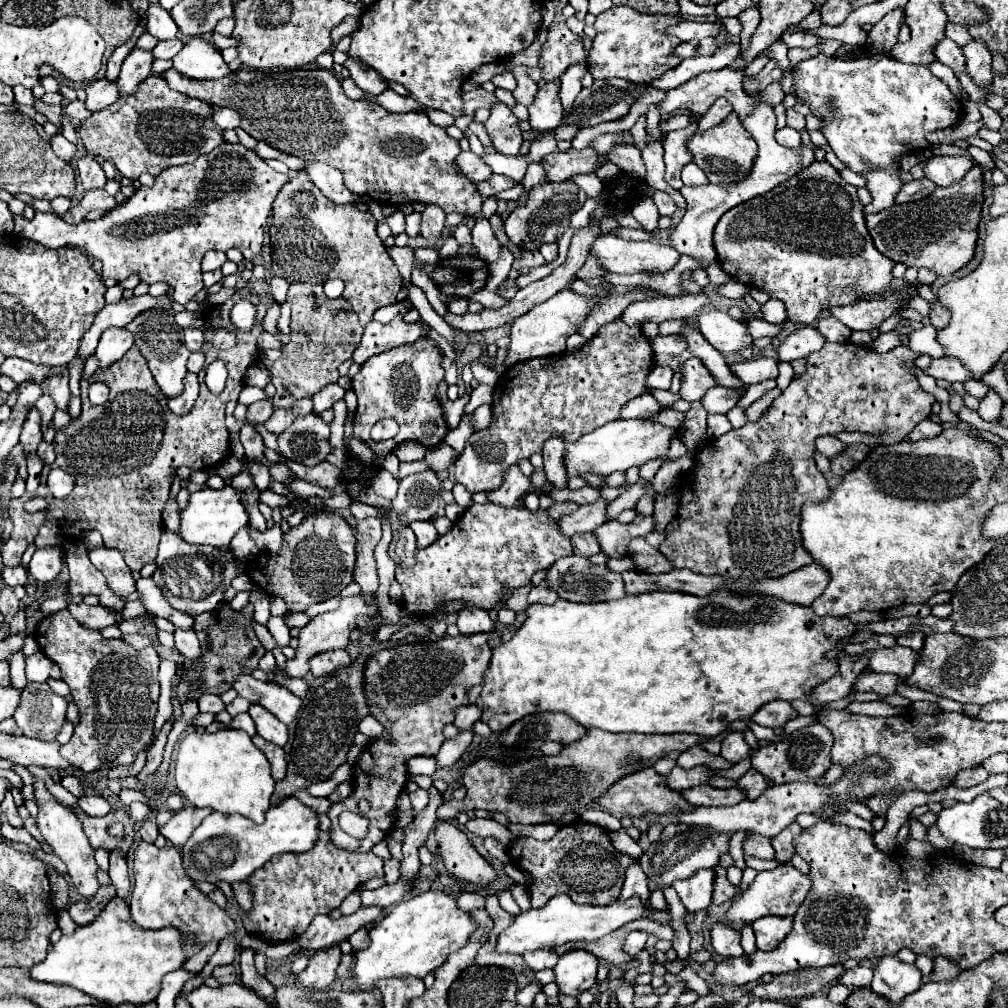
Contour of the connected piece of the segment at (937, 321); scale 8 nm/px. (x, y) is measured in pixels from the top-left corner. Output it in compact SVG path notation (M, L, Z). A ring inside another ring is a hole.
M936 300L930 302L930 318L932 318L932 326L936 330L942 330L950 322L950 312L940 304L940 300Z

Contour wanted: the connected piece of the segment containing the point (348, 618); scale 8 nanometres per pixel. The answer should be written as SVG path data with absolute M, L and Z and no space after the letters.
M374 592L372 594L372 602L366 602L364 594L356 594L356 596L348 596L348 598L342 598L340 600L340 608L334 610L334 612L326 612L326 614L320 614L316 618L312 618L298 634L298 640L300 640L300 646L296 650L296 658L294 660L288 660L286 666L284 666L284 674L288 676L304 676L308 672L308 658L314 656L314 654L320 654L320 652L326 652L326 650L334 650L334 648L346 648L348 642L350 642L350 632L356 628L356 622L360 616L374 616L378 612L378 594Z

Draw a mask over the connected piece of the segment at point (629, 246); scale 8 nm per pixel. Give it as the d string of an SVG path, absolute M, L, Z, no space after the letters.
M602 234L594 240L590 256L600 262L600 268L616 274L636 272L668 272L678 254L674 248L660 242L630 242L612 234Z

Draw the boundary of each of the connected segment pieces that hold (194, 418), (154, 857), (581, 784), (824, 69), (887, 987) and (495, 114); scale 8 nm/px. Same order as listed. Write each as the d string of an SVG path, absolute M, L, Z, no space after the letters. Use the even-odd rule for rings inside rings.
M240 288L228 302L208 310L202 326L206 338L202 352L206 362L200 370L200 396L188 416L176 416L168 408L164 392L160 392L146 359L136 346L110 366L108 372L96 372L94 376L80 380L82 414L78 420L72 420L68 428L58 432L52 442L56 450L52 466L64 468L76 476L72 494L64 500L50 500L48 504L48 514L60 522L62 536L80 538L84 530L98 530L104 538L104 546L120 550L132 572L140 572L146 564L156 560L158 542L164 532L162 510L168 500L170 484L176 478L176 468L188 466L190 470L206 470L222 464L230 456L224 410L230 400L238 400L244 372L260 360L256 338L264 332L262 320L266 308L268 304L256 292ZM240 298L250 298L258 306L256 326L250 334L236 330L236 344L230 350L220 350L214 346L212 336L218 328L232 332L230 310ZM216 358L224 360L228 368L228 382L222 394L212 394L204 384L204 370ZM94 382L104 382L110 388L110 398L102 406L92 406L88 400L88 386ZM146 494L152 494L152 498L146 500Z
M138 840L134 846L134 888L128 898L128 906L132 920L142 928L178 928L184 938L184 952L188 956L198 954L208 942L218 942L234 932L234 920L182 874L182 856L170 846L156 848L154 844Z
M590 728L582 740L564 746L558 756L530 758L514 766L502 766L494 760L476 760L466 768L462 778L468 788L466 798L460 802L444 802L436 816L438 822L446 822L458 812L490 810L502 812L510 822L520 824L558 822L564 812L592 804L592 800L618 778L648 768L664 756L676 760L680 752L706 740L704 736L692 734L612 734Z
M864 52L858 58L836 58L820 54L802 60L794 68L794 94L800 102L808 104L810 112L822 122L820 130L840 162L866 178L866 188L872 194L872 202L864 208L864 212L880 212L894 204L894 196L904 186L900 180L900 156L906 152L930 148L932 144L926 140L926 134L954 126L962 112L962 106L952 90L926 66L904 64L888 54Z
M882 956L874 966L874 980L870 988L896 1004L906 994L916 992L920 984L922 972L914 964L902 962L898 956Z
M498 102L496 110L490 110L490 118L484 122L484 126L494 142L494 148L500 154L506 154L506 156L520 154L518 118L512 114L512 110L504 102Z

